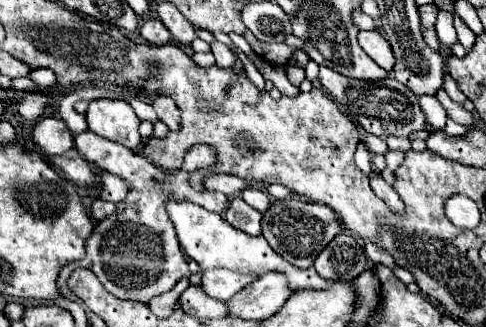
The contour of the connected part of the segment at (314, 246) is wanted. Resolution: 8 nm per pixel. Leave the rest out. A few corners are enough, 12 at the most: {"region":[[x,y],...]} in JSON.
{"region":[[301,199],[273,201],[263,237],[307,269],[343,231],[337,213]]}

